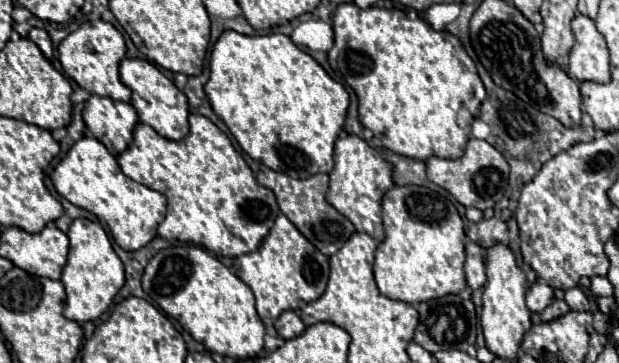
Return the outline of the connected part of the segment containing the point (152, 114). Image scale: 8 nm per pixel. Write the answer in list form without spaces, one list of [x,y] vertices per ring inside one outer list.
[[[125,58],[119,66],[119,76],[125,86],[131,88],[131,104],[139,114],[139,120],[143,124],[149,124],[155,128],[157,134],[169,140],[183,140],[189,134],[189,102],[181,88],[175,86],[173,80],[169,80],[155,64],[149,60],[139,58]]]

